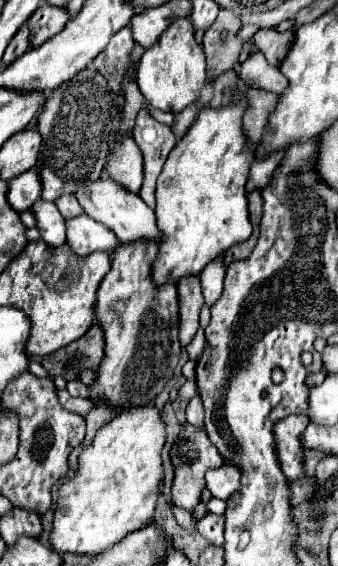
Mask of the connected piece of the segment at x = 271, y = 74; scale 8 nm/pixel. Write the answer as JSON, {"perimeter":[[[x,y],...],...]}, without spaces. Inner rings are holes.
{"perimeter":[[[252,53],[244,63],[242,63],[242,71],[240,71],[240,79],[248,85],[248,87],[258,87],[258,89],[266,89],[272,93],[280,93],[288,87],[288,79],[282,75],[282,71],[278,67],[268,65],[266,57],[262,53]]]}

